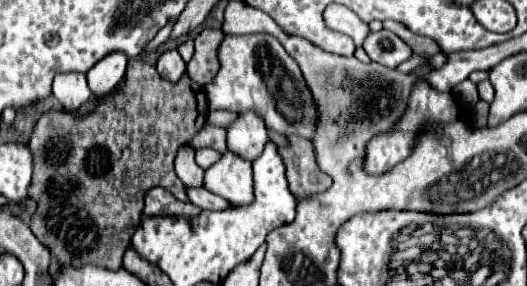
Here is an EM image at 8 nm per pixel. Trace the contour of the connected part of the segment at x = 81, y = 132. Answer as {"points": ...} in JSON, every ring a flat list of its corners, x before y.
{"points":[[129,60,129,66,127,66,127,80,125,80,125,86,115,94,115,96,107,96,101,100,101,104,95,108,93,114,85,116,85,118,73,118,69,112,61,110,61,112,47,112,43,114,39,120,37,120,37,126,31,134,31,140,29,140,29,148,33,152,33,162,35,162,35,168,33,168,33,180,29,184,29,196,35,198,37,202,37,212,33,214,31,218,31,232,37,236,37,240,49,248,49,252,63,264,63,266,73,266,73,268,81,268,85,264,95,264,95,266,101,266,101,268,107,268,107,270,119,270,123,266,123,254,125,250,129,248,131,244,131,236,133,236,133,230,137,230,137,226,141,224,141,214,143,214,143,198,147,194,147,190,155,188,155,186,161,186,165,190,169,190,177,200,181,202,189,202,187,198,187,188,185,184,177,178,175,170,173,170,173,162,175,162,175,156,177,156,177,150,185,144,189,144,189,140,201,130,201,126,205,124,205,98,197,94,197,90,201,90,199,86,195,86,187,74,179,80,179,82,167,82,163,80,155,66,149,66,141,60]]}

